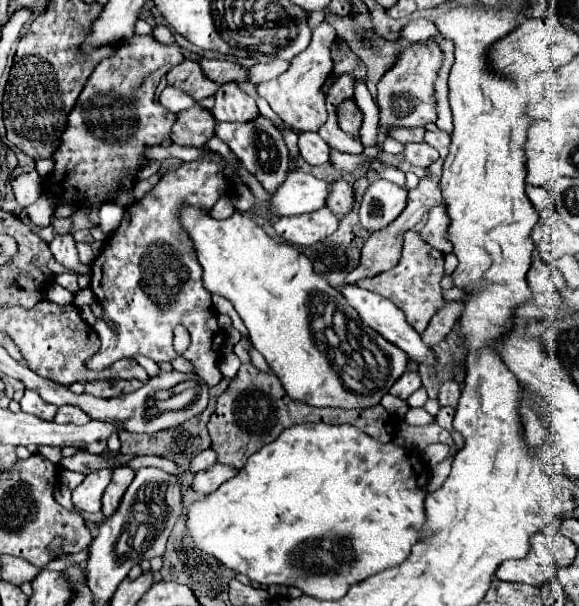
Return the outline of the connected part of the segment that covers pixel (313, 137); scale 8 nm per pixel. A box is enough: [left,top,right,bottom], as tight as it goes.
[298,132,328,166]

